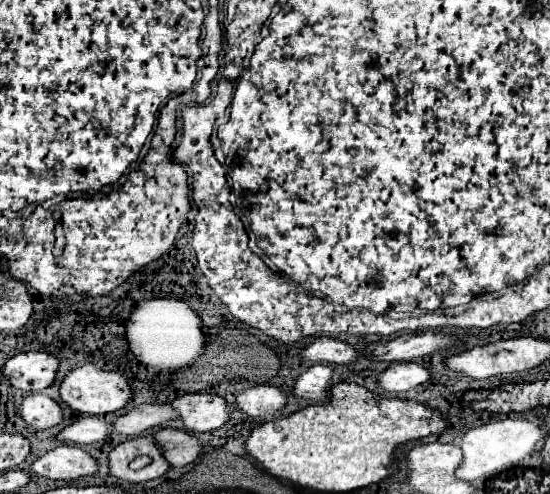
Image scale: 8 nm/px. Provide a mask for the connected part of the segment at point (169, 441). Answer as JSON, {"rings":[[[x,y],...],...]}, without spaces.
{"rings":[[[161,428],[155,434],[155,440],[173,466],[187,466],[195,462],[203,450],[203,442],[185,430]]]}

